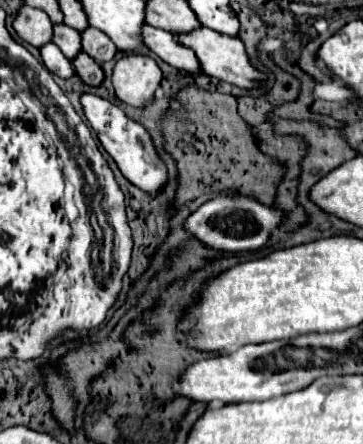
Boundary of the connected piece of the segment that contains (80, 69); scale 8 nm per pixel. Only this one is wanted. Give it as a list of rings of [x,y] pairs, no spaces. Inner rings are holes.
[[[79,53],[79,57],[75,57],[75,71],[77,75],[91,87],[99,87],[105,79],[105,73],[101,69],[99,63],[95,63],[91,57],[87,57],[87,53]]]

